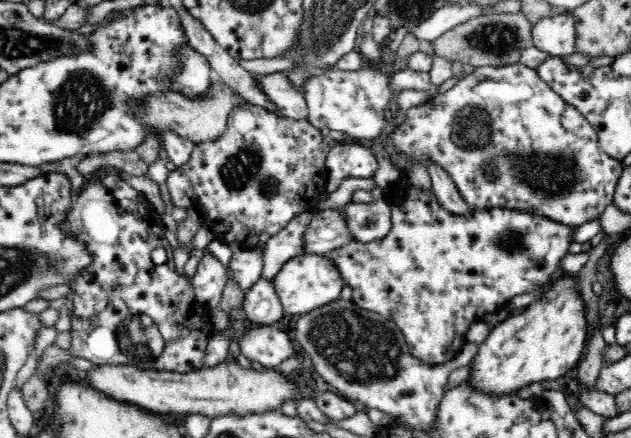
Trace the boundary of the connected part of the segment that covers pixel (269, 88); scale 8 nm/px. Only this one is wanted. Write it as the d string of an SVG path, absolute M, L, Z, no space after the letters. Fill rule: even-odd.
M284 72L270 73L261 79L257 75L255 77L264 94L268 94L270 102L274 103L274 107L278 108L278 112L283 116L294 121L304 121L309 117L307 101L302 90L294 88Z

